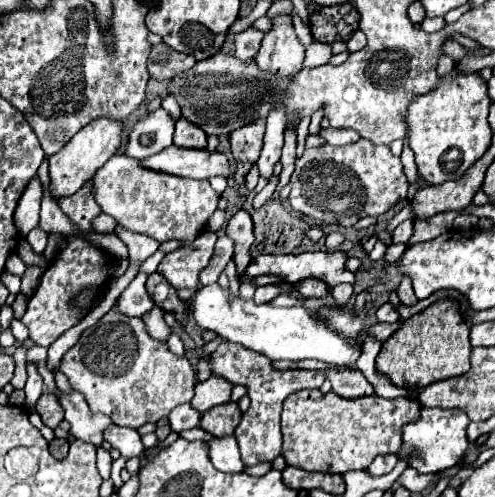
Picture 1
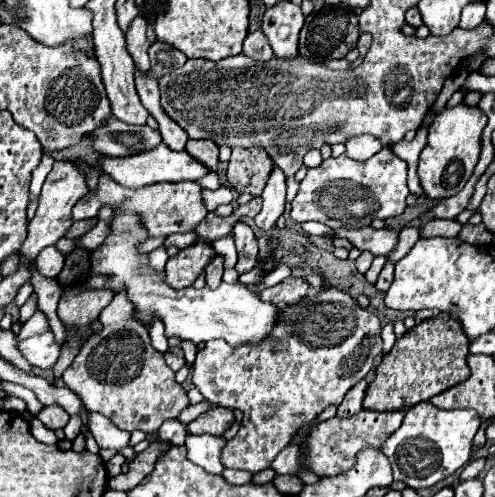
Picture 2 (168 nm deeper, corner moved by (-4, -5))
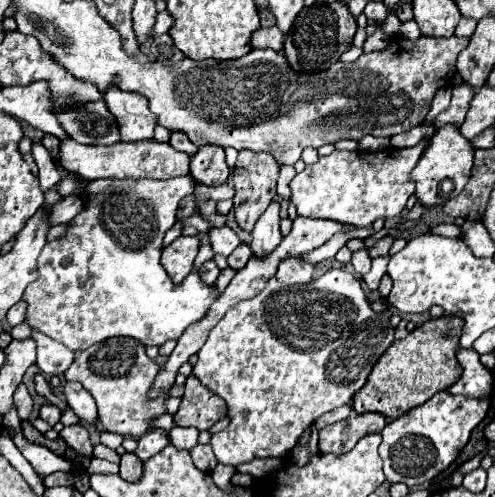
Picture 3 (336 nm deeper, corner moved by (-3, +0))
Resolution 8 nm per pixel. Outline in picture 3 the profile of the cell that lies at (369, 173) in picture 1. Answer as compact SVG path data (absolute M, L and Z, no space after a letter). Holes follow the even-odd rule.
M423 140L413 148L385 148L371 154L335 150L291 180L291 202L297 206L299 216L335 220L359 228L371 226L377 218L397 216L415 192L415 182L409 174L427 146L429 140Z

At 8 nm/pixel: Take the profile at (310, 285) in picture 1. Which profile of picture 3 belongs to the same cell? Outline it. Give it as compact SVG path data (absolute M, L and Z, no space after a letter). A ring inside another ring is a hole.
M287 258L277 268L277 280L285 284L305 284L313 278L315 264L303 262L301 258Z

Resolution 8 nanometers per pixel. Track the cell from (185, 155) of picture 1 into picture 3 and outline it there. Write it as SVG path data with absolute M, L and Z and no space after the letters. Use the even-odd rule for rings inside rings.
M71 138L63 140L59 146L57 156L53 158L55 164L69 172L77 174L85 180L95 178L173 178L173 176L187 176L189 174L189 156L171 148L169 144L161 144L155 140L145 142L119 142L111 146L85 146Z

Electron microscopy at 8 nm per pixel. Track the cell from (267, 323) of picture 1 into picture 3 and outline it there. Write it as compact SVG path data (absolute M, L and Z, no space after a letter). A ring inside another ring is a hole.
M63 176L57 184L59 196L85 196L83 210L69 222L65 234L47 242L39 254L39 278L25 288L23 302L27 304L25 322L41 334L65 344L71 350L85 350L91 344L103 342L113 336L129 336L145 346L159 346L165 340L177 340L183 330L201 320L211 302L219 294L211 294L213 286L201 282L197 272L191 272L181 284L173 284L165 268L159 264L159 242L165 232L175 224L179 200L195 192L191 176L177 176L167 180L77 180Z

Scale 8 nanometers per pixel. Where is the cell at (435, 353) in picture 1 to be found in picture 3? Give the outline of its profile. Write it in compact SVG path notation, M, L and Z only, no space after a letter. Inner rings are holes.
M441 316L431 318L423 326L415 328L407 338L395 340L371 370L367 384L355 392L351 408L357 414L379 412L387 420L395 420L397 416L407 414L411 408L425 404L433 394L447 390L461 376L461 366L455 358L461 328L463 318Z

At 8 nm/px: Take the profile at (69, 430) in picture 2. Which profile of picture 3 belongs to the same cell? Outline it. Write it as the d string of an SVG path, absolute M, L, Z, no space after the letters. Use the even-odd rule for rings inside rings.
M77 424L77 426L65 426L59 436L67 442L69 448L73 448L77 454L87 454L89 457L93 457L93 446L89 442L89 432Z

